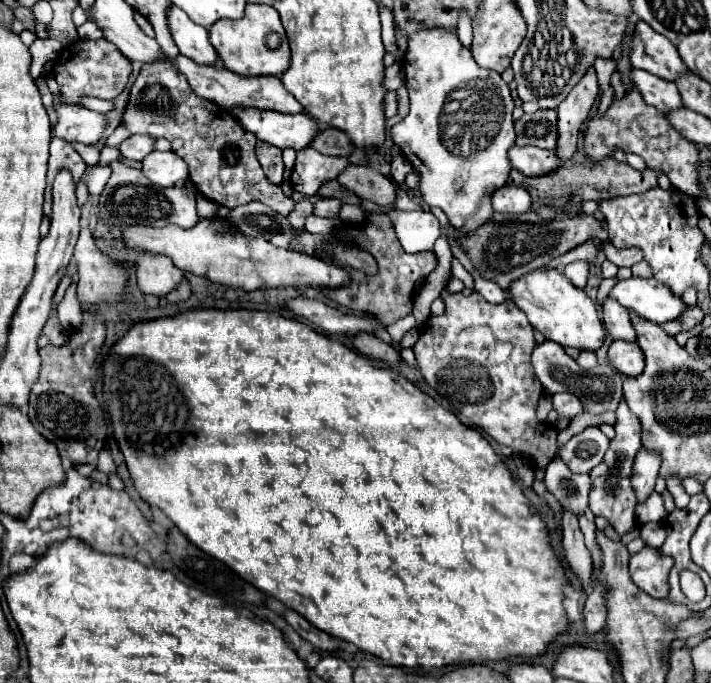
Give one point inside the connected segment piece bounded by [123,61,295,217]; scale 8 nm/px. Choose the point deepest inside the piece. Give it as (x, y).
(221, 155)

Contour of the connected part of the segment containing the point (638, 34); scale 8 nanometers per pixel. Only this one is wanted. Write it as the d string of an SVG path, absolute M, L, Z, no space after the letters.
M645 21L637 23L633 45L631 45L631 63L635 69L653 73L665 81L675 81L685 75L689 69L683 65L675 45L669 45L665 37L649 29Z

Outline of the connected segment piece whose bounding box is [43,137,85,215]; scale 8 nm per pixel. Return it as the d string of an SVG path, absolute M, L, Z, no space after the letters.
M53 137L51 157L49 157L49 171L47 171L47 187L45 187L45 203L43 203L43 213L45 215L51 215L51 185L53 185L55 173L59 173L59 169L63 169L63 167L73 173L75 181L79 181L83 171L85 171L85 161L73 149L71 143Z

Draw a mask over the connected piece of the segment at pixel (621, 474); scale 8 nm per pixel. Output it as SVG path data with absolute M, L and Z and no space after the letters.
M621 401L619 409L617 409L615 431L617 431L617 437L611 441L611 445L605 453L605 459L601 461L601 465L597 465L591 471L593 487L589 493L589 507L595 515L607 517L619 535L625 535L627 531L633 531L635 493L631 487L631 465L633 465L633 457L635 457L637 449L641 449L641 427L639 427L637 417L633 417L633 413L629 413L629 407L625 405L625 401Z

